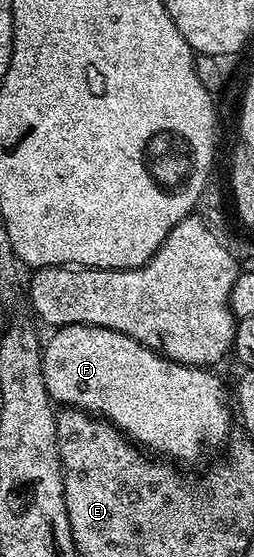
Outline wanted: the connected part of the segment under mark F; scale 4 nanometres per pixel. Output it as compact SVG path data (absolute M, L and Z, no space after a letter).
M73 324L72 326L58 327L52 334L55 335L53 335L48 342L46 339L46 341L42 343L43 379L45 380L45 388L49 392L52 403L58 404L63 408L84 410L87 414L94 414L97 418L105 418L108 422L112 422L116 428L122 430L132 442L138 444L144 451L150 452L160 459L170 460L175 464L180 464L179 462L199 462L210 450L217 449L219 445L220 449L220 447L228 441L229 435L232 433L230 430L231 414L233 418L233 406L229 401L229 390L223 387L223 382L215 375L216 371L214 369L204 368L202 366L186 366L180 362L174 362L158 354L156 350L151 350L145 344L141 344L121 332L110 330L109 328L101 328L100 326Z

